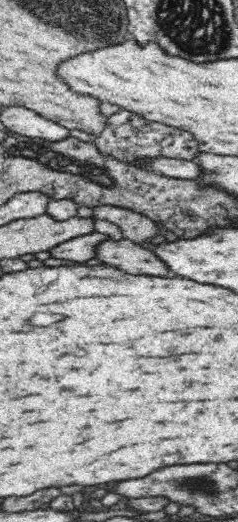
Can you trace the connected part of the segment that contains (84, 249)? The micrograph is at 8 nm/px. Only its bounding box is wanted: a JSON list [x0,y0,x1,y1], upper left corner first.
[48,231,108,263]

